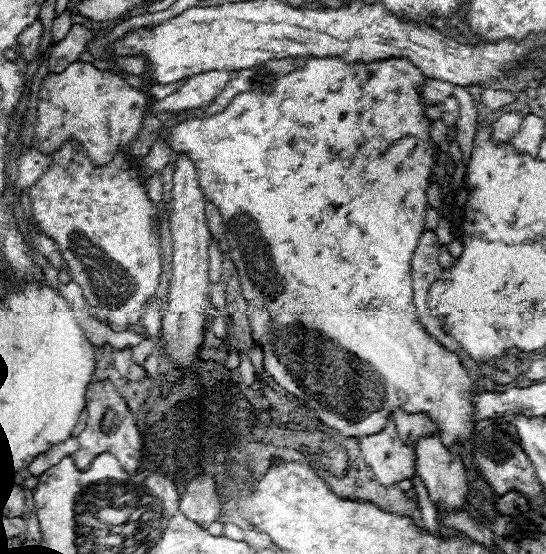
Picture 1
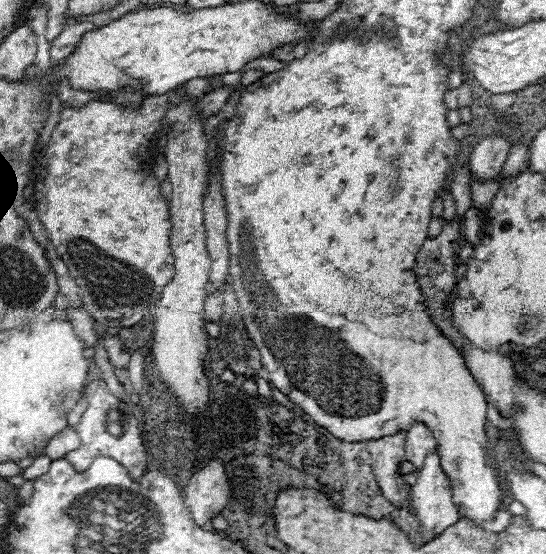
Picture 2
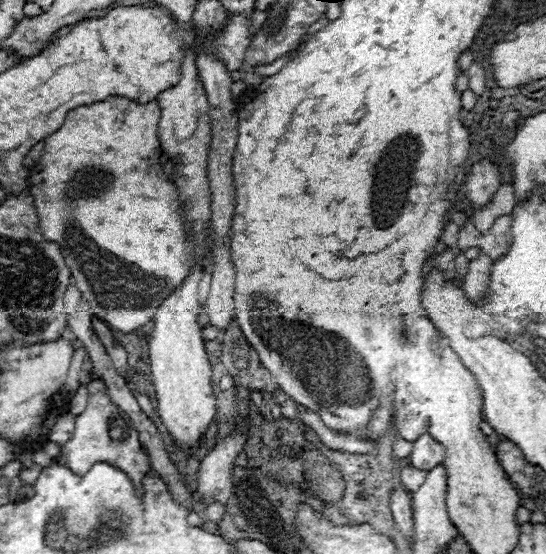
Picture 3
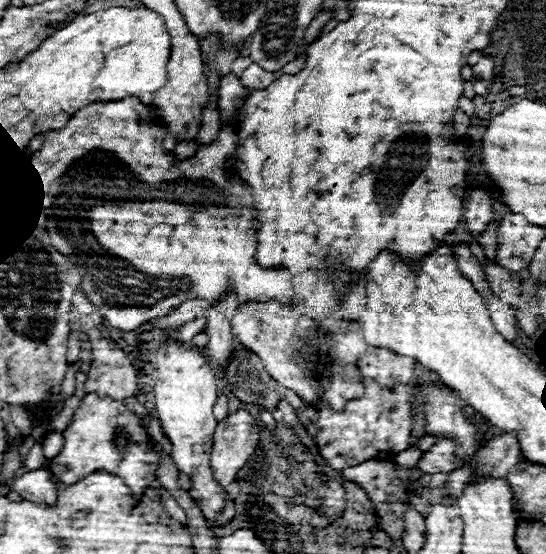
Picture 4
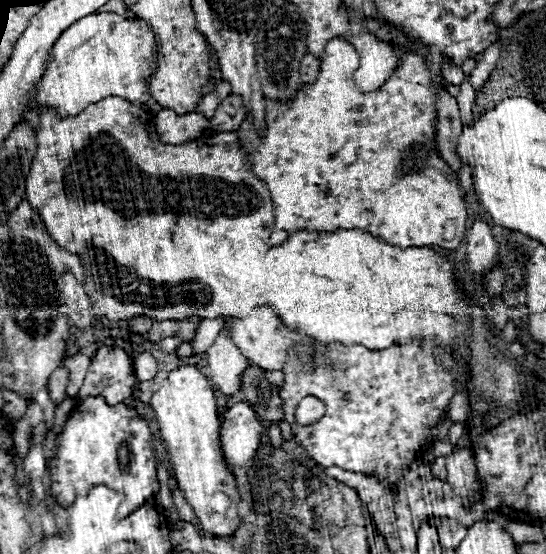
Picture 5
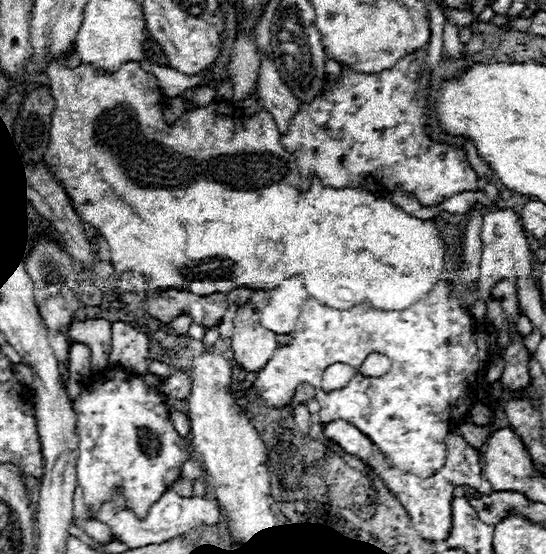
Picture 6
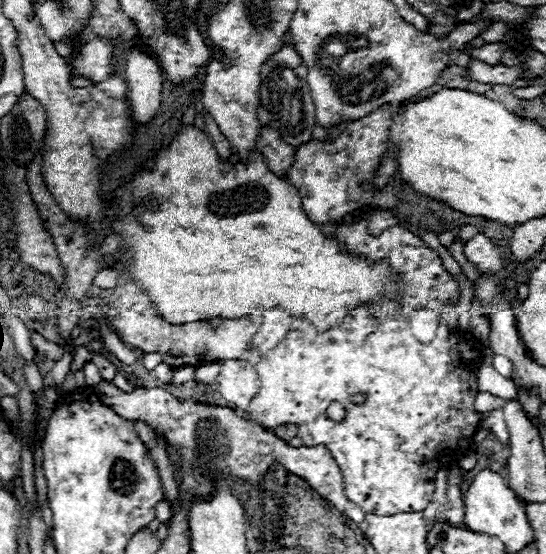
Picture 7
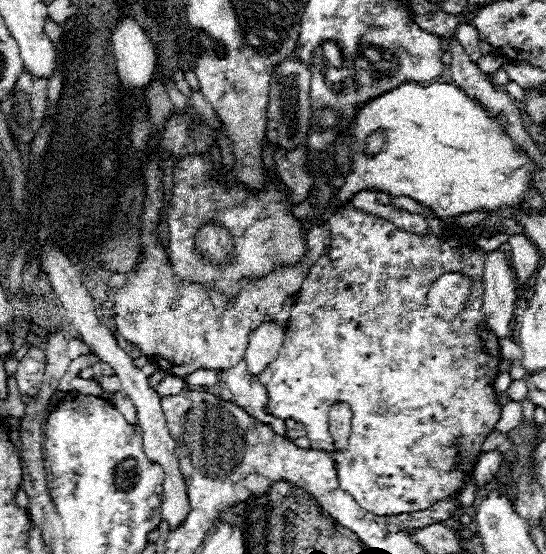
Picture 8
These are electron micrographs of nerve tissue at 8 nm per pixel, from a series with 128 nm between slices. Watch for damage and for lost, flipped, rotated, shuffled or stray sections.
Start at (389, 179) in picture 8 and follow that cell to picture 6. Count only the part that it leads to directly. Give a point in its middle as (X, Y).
(542, 138)

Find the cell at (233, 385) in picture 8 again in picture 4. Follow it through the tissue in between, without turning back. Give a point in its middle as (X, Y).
(219, 322)

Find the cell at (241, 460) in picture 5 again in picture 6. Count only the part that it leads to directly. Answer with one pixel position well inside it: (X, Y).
(436, 361)

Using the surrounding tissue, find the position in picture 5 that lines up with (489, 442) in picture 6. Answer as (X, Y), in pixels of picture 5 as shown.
(464, 478)

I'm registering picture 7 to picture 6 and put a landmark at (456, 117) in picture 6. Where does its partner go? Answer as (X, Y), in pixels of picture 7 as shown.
(441, 153)

